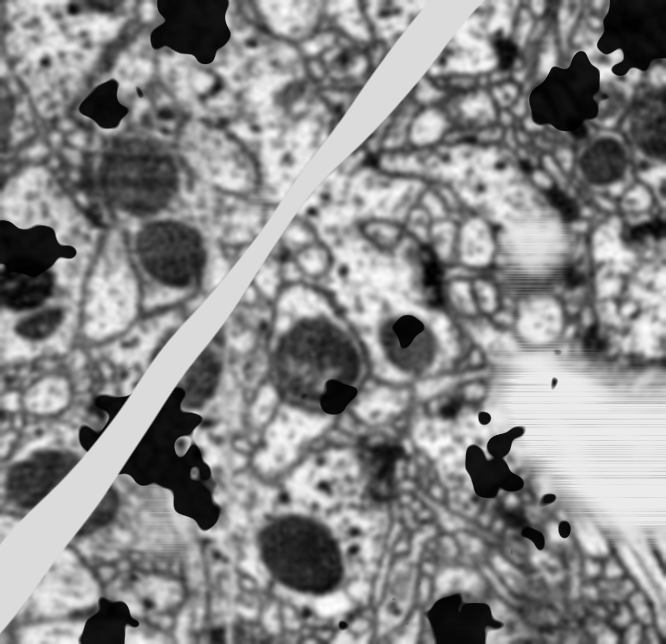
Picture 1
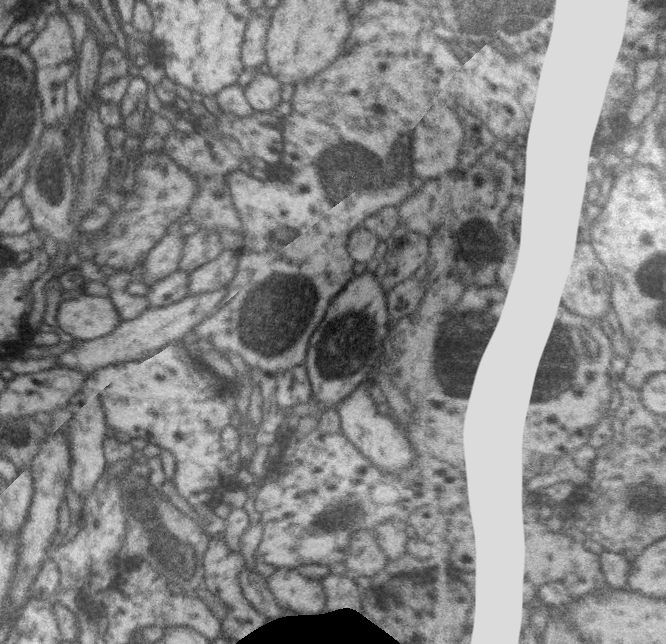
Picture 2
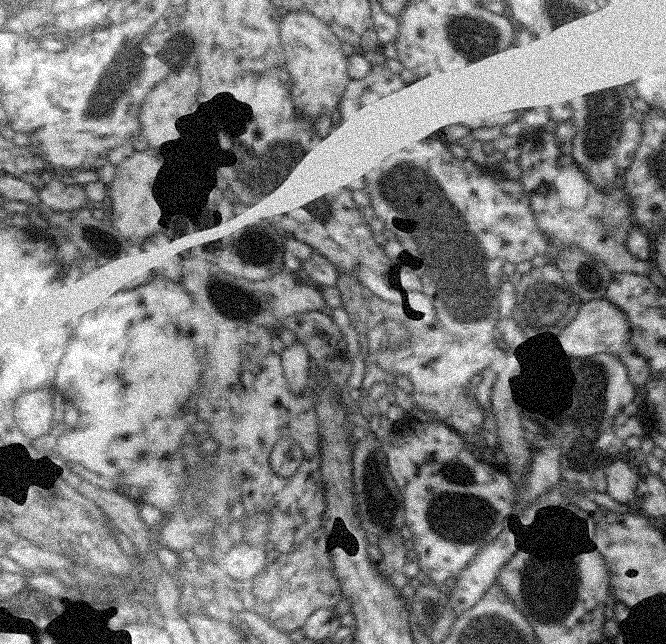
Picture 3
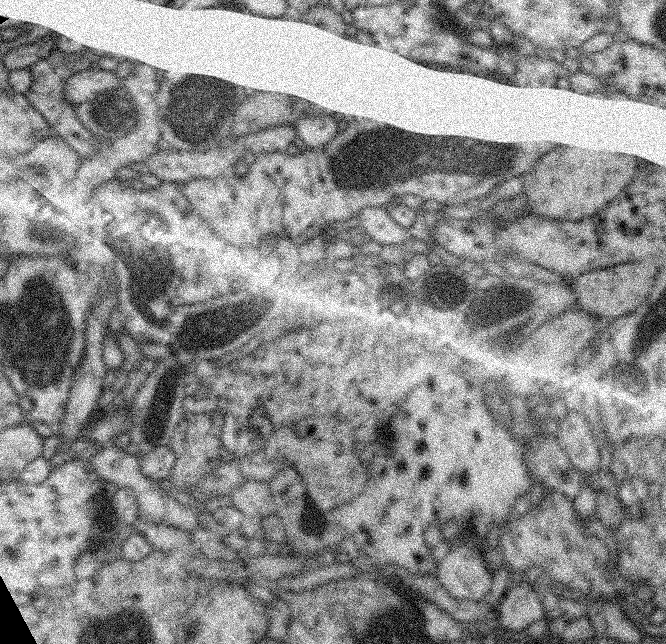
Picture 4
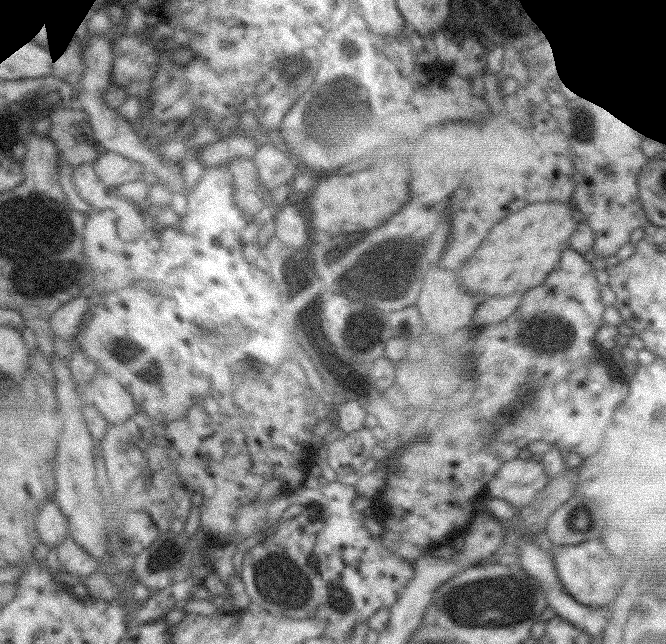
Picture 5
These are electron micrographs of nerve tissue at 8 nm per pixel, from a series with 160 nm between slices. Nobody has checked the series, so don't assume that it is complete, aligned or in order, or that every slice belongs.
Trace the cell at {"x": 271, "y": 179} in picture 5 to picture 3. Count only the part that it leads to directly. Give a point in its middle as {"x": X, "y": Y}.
{"x": 59, "y": 196}

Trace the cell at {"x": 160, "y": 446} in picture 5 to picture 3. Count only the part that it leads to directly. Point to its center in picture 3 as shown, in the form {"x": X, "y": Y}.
{"x": 289, "y": 592}

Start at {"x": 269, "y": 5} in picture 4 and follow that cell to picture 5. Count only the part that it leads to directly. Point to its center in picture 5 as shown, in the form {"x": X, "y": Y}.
{"x": 593, "y": 576}

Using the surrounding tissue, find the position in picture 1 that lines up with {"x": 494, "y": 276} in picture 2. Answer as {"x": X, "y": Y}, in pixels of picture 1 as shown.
{"x": 153, "y": 285}

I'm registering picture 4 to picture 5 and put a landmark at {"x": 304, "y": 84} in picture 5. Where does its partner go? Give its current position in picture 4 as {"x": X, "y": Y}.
{"x": 646, "y": 445}

